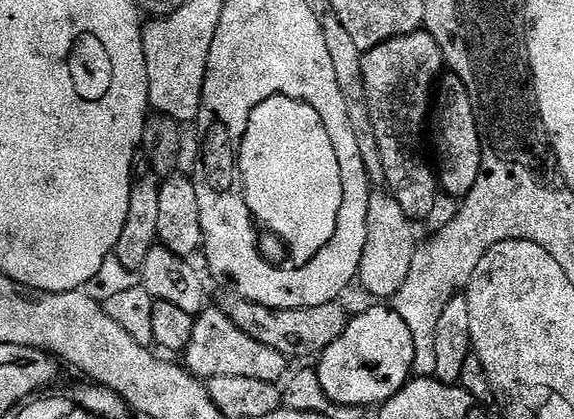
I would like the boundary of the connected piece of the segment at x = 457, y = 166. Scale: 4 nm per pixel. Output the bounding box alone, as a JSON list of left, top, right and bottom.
[430,74,482,198]

